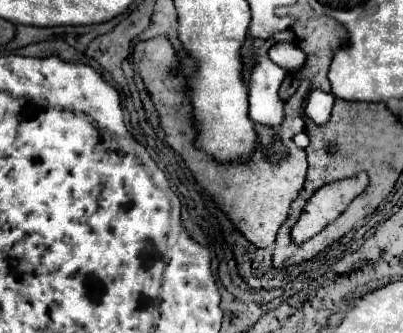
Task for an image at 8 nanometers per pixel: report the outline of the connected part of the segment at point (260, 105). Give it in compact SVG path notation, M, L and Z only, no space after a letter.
M285 29L285 31L277 31L273 33L273 37L269 39L253 39L253 55L255 55L255 61L253 61L253 67L251 67L251 77L249 77L249 117L255 121L255 123L263 123L263 125L269 125L269 127L277 127L281 125L283 121L283 101L279 97L279 87L285 79L285 69L281 69L279 65L275 65L267 51L277 45L277 43L287 43L287 41L293 41L293 31L291 29Z

